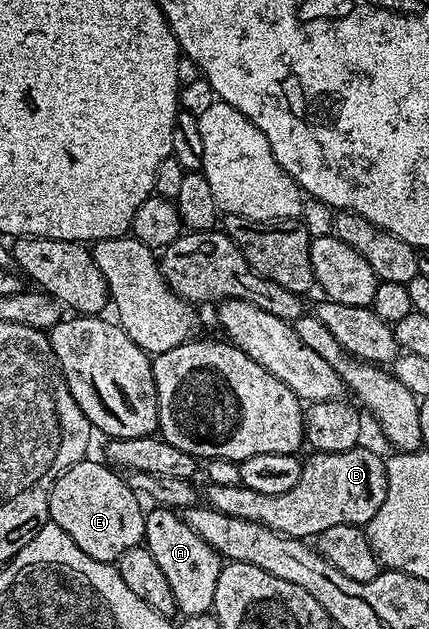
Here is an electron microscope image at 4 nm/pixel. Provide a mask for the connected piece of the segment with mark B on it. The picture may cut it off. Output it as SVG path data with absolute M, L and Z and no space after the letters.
M360 444L345 452L312 453L312 458L303 462L301 480L297 480L297 484L293 484L289 492L253 492L253 488L245 488L238 481L232 480L209 487L207 494L205 490L206 501L217 512L225 512L225 516L241 516L245 520L265 524L265 528L273 528L273 532L288 534L291 538L311 540L325 532L325 528L333 528L337 524L366 527L367 523L373 520L373 516L377 516L377 508L385 504L387 464L384 455L379 455L375 450L366 450L365 446Z

